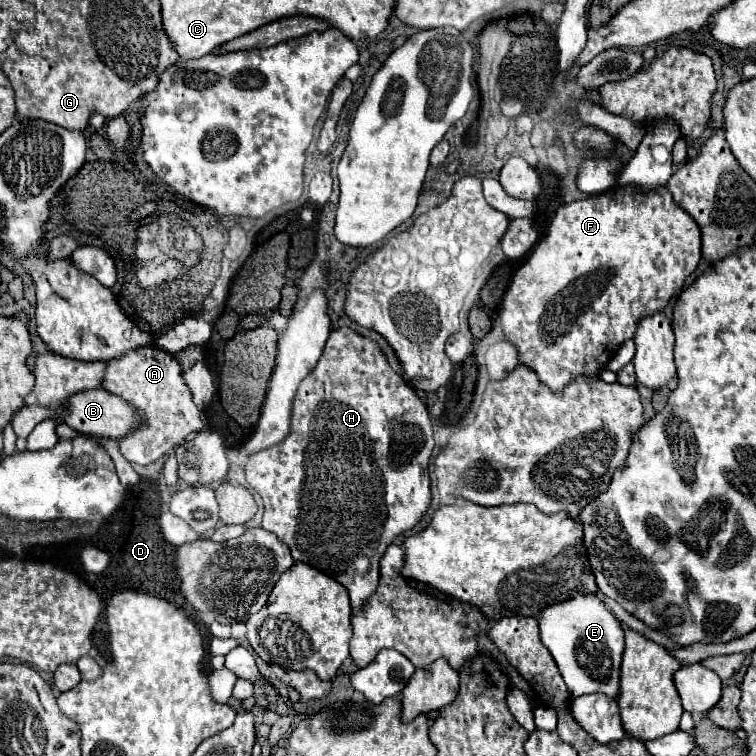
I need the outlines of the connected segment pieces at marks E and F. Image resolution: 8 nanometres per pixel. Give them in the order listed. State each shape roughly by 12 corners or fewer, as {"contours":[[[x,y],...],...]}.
{"contours":[[[596,595],[540,613],[572,697],[618,697],[624,631]],[[666,187],[562,205],[504,337],[550,389],[596,375],[702,257]]]}

